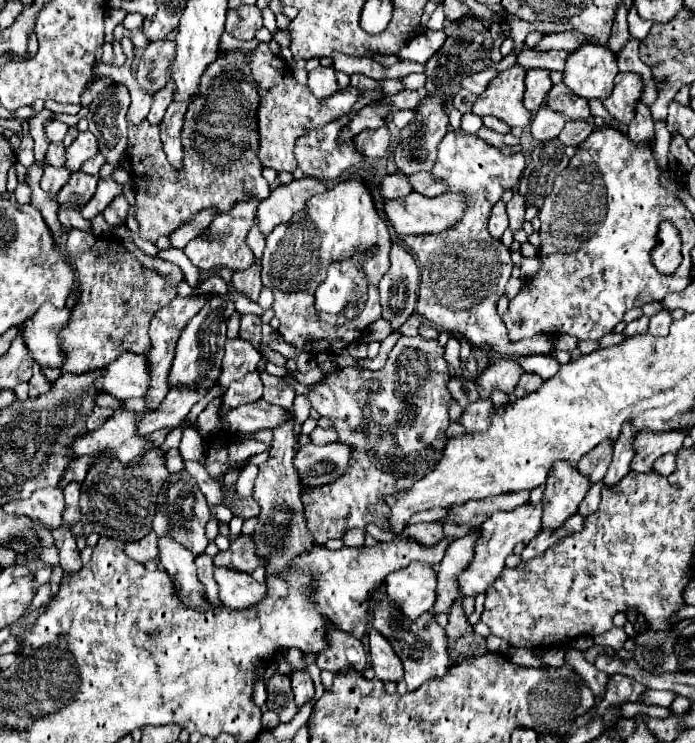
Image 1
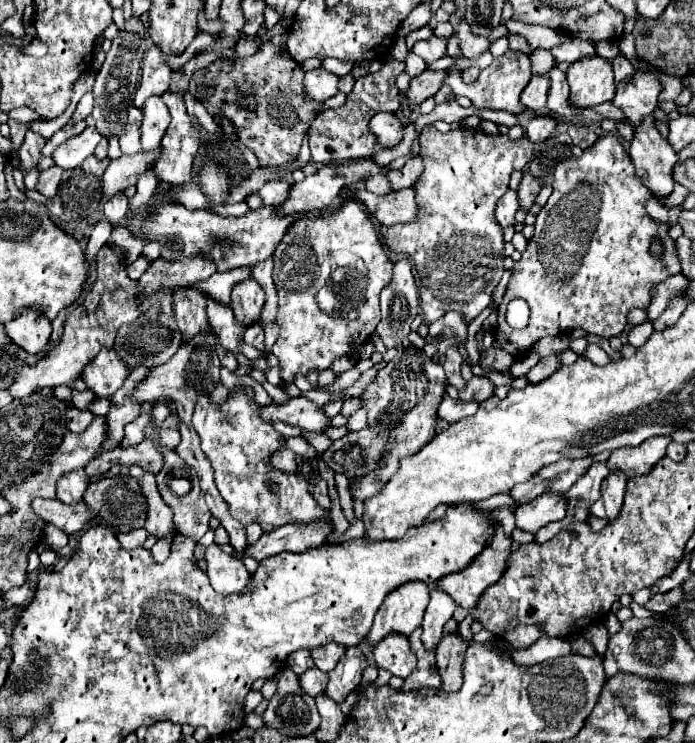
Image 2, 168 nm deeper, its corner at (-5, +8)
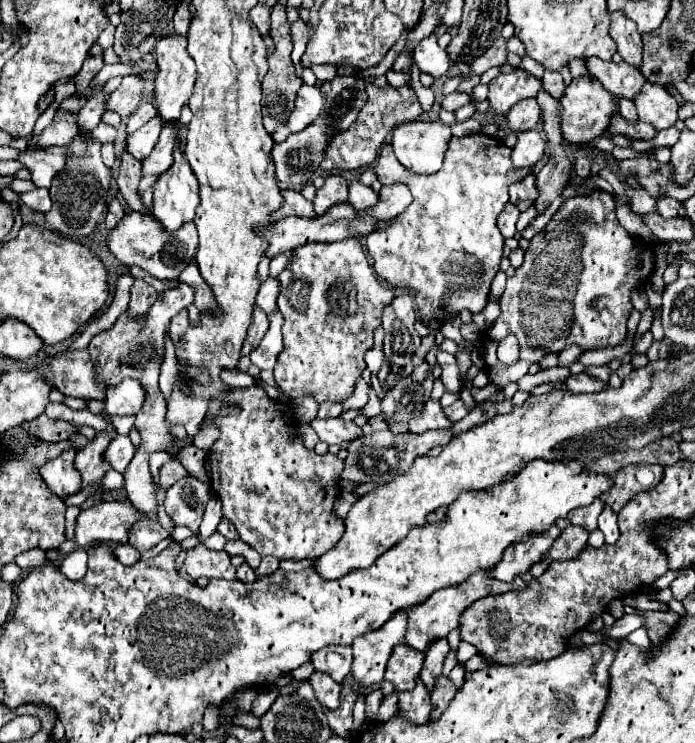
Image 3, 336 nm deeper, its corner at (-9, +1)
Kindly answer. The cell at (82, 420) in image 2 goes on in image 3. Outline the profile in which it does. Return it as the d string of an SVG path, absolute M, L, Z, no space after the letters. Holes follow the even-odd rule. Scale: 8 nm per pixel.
M40 415L34 421L24 425L24 431L32 433L34 437L48 441L48 443L58 443L68 439L70 435L76 433L76 427L66 421L52 421L48 415Z

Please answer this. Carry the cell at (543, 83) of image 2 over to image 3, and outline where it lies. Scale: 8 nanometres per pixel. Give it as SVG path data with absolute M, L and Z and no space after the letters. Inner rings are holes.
M524 99L516 103L506 115L506 125L516 133L534 129L538 121L540 121L540 105L536 99Z

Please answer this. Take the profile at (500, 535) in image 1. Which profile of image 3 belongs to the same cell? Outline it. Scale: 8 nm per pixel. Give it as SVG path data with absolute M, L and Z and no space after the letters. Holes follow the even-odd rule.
M478 571L478 573L470 575L462 585L440 589L422 605L408 609L408 633L404 635L404 643L416 651L426 651L428 645L432 645L436 639L446 637L452 629L458 627L458 619L460 619L462 611L468 607L468 603L474 603L476 599L482 599L488 595L500 595L500 593L508 593L508 591L516 591L516 589L524 589L524 587L526 587L526 583L520 577L516 577L512 583L502 583L502 581L490 579L488 571Z

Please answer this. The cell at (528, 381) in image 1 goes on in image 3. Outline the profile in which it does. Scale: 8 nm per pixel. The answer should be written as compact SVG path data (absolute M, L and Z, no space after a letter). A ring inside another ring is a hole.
M580 373L580 375L570 375L566 381L566 387L572 393L596 393L596 391L602 391L606 387L606 383L596 377L590 377L586 373Z

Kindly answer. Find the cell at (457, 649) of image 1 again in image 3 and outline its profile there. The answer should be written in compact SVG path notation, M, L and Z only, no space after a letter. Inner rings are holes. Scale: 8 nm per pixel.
M438 677L436 687L432 691L432 715L430 715L430 721L440 719L440 715L446 711L448 703L452 701L454 695L456 695L456 689L450 683L450 679L448 677Z

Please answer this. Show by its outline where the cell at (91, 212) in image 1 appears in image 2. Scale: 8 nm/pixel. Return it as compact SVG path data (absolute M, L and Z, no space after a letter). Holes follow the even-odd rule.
M138 152L134 156L120 156L118 160L110 160L102 182L104 182L104 196L112 198L118 192L124 192L128 186L134 186L138 176L154 166L158 152Z

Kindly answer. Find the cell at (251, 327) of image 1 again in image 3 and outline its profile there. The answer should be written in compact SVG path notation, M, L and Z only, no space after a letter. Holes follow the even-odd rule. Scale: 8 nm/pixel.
M270 313L268 321L270 321L270 327L268 327L260 347L250 353L250 361L258 369L274 369L276 359L282 351L282 323L284 323L284 319L280 313Z

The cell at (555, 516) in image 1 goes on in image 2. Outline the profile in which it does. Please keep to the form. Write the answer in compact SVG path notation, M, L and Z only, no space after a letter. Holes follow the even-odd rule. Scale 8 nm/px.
M546 490L532 502L516 508L516 526L536 534L548 522L562 520L566 516L566 508L568 508L566 492Z

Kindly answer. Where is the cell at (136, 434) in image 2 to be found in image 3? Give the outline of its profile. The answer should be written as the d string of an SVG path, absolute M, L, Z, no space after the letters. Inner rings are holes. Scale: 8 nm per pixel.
M116 435L110 441L110 445L106 447L106 451L104 451L104 461L110 463L114 471L124 473L126 467L128 467L128 463L134 457L134 451L136 451L136 447L132 445L132 441L130 441L128 435Z

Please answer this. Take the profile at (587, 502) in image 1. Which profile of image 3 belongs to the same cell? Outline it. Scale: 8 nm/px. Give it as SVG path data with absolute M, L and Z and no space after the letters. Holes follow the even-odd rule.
M568 525L556 541L554 541L546 559L554 559L554 561L568 561L568 559L574 559L576 555L580 555L582 547L586 547L588 536L588 531L584 531L582 527Z

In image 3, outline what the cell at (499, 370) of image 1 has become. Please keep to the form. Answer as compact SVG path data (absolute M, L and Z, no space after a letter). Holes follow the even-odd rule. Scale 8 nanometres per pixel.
M456 401L456 403L452 403L450 407L444 407L444 415L446 415L452 423L460 421L466 413L468 413L468 411L466 411L466 407L464 407L462 401Z

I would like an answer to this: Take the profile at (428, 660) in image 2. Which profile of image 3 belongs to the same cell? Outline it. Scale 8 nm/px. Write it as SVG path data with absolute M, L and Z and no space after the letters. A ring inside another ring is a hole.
M416 683L416 687L412 691L400 693L400 715L404 715L404 719L408 719L410 723L428 723L430 711L432 711L432 703L430 703L430 695L424 689L424 683Z

